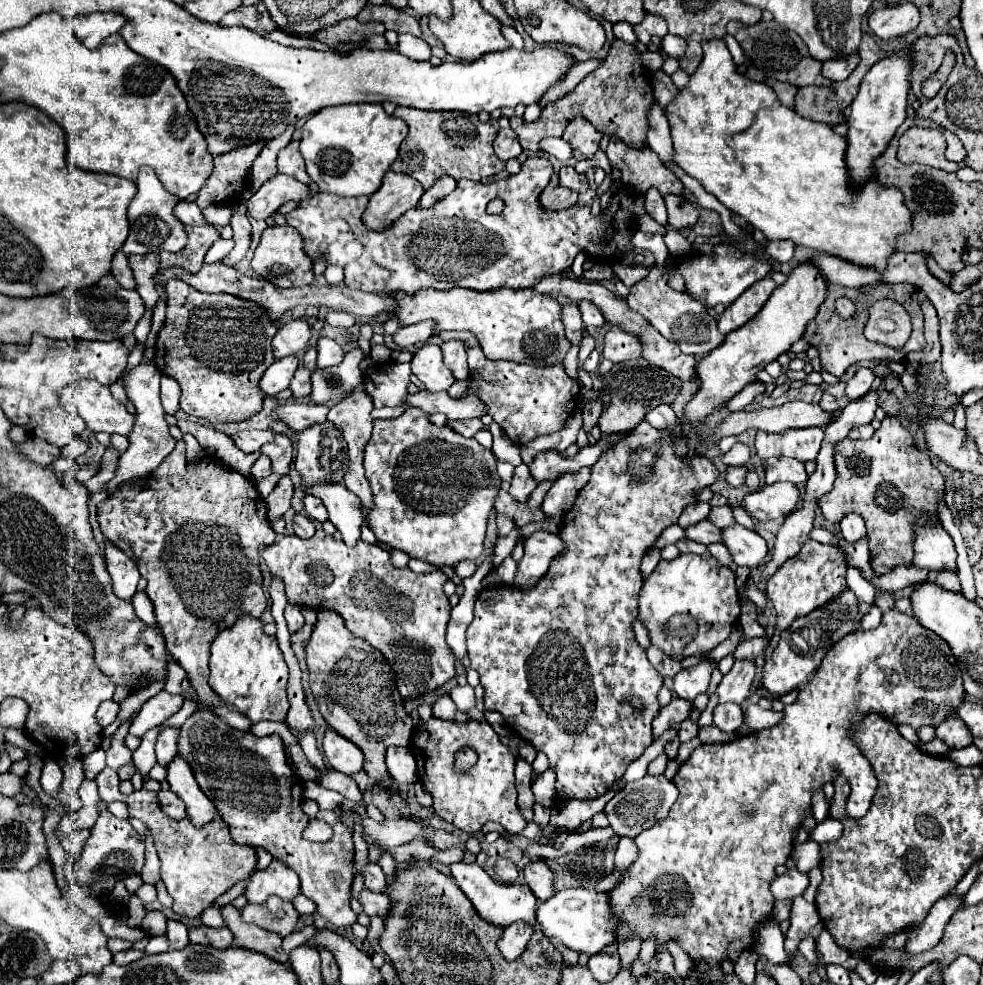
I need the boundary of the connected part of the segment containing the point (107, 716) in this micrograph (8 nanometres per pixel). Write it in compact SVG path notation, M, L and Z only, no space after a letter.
M110 699L110 701L100 703L100 707L96 711L96 719L98 719L98 723L102 727L106 727L106 725L110 725L116 719L116 713L118 713L118 703Z

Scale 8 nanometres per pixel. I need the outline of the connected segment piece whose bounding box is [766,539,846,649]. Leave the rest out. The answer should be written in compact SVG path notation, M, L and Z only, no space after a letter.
M808 539L808 543L802 545L800 553L772 575L772 581L768 581L766 595L774 603L776 609L776 627L774 637L770 639L770 647L774 649L778 643L778 637L784 629L790 627L790 623L802 615L808 615L816 607L828 603L834 599L840 591L846 589L846 555L834 547L834 545L822 545L814 539Z

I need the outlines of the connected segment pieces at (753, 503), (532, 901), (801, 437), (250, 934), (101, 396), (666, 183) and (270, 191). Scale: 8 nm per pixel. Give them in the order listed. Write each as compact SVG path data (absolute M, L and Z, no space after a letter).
M776 483L764 485L760 491L748 493L744 503L740 505L748 515L766 521L776 519L780 515L788 515L796 509L798 503L798 487L794 483Z
M452 863L450 865L450 875L456 879L458 887L466 893L466 897L472 901L474 909L478 911L478 915L482 915L484 919L488 919L490 923L498 925L498 927L508 927L514 921L526 921L530 925L536 923L536 907L538 907L538 899L532 895L528 885L504 885L494 881L478 863Z
M806 427L806 429L788 429L782 433L758 431L756 435L756 451L758 457L794 457L802 463L814 461L820 443L824 439L822 427Z
M224 905L224 907L220 907L220 911L222 911L226 927L234 935L234 947L246 947L246 949L264 953L280 963L288 963L288 953L284 953L280 947L280 943L282 943L280 935L272 935L270 931L264 931L262 927L244 923L240 919L240 911L236 907Z
M82 379L64 387L60 399L66 409L78 411L92 433L108 431L128 437L134 427L136 415L128 413L126 407L110 395L110 389L106 385Z
M612 135L606 155L612 167L622 173L622 183L640 195L644 195L650 187L656 187L662 195L684 193L680 179L668 167L664 167L658 155L654 151L648 151L648 147L632 149Z
M276 175L268 179L252 197L248 213L254 219L268 219L272 213L278 211L280 205L286 201L300 201L306 199L310 193L310 187L304 187L290 175Z

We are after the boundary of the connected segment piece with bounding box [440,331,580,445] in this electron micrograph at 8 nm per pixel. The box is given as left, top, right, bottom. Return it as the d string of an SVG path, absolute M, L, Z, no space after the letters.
M440 331L442 341L450 339L462 339L468 343L468 363L472 381L468 383L468 389L462 397L476 395L486 407L486 413L506 431L506 435L516 445L526 445L534 441L540 435L548 435L554 431L560 431L566 423L566 419L576 409L580 385L578 381L572 381L562 365L554 367L510 367L506 361L490 361L486 359L480 343L476 337L470 335L470 331Z

